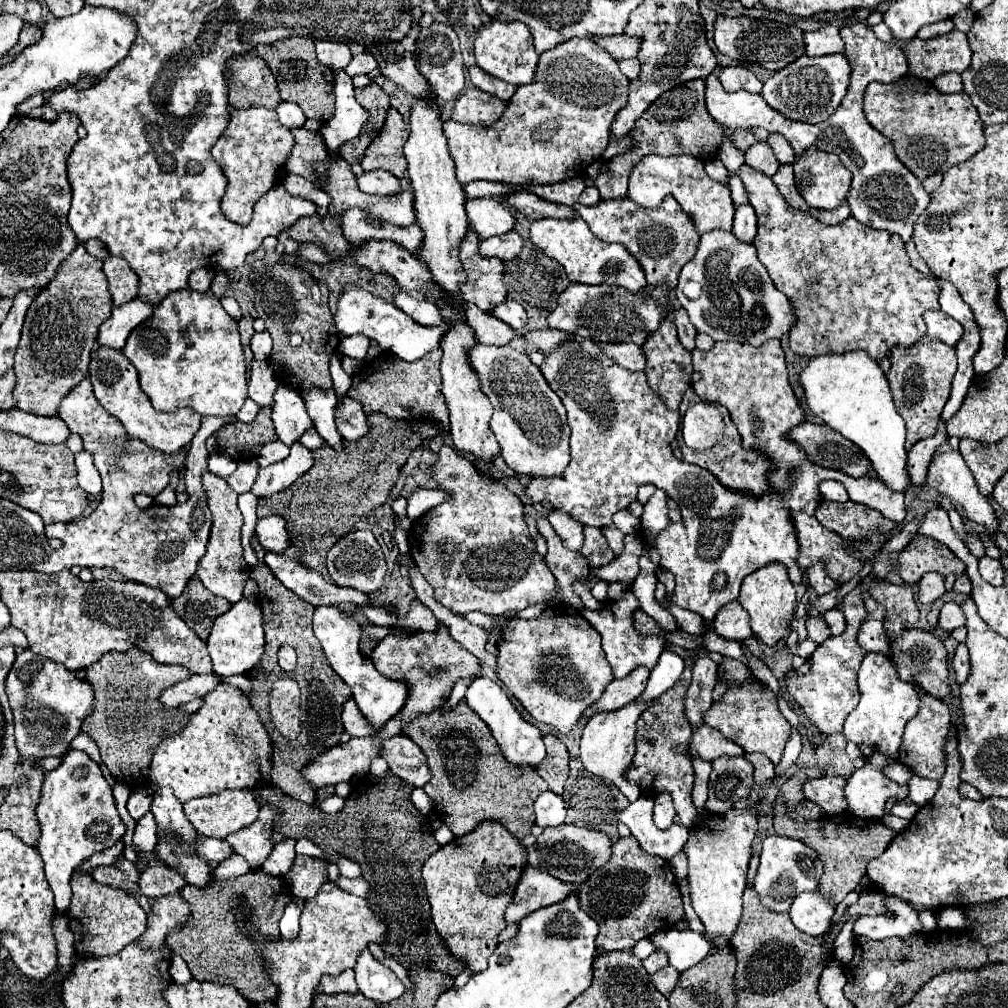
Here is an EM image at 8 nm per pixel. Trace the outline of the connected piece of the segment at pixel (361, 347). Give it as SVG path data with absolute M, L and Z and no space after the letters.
M353 335L349 337L342 337L339 340L339 350L345 356L356 358L364 361L370 346L370 340L363 335Z

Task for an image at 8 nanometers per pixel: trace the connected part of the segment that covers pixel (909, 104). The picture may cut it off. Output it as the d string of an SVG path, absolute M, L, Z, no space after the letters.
M910 74L892 84L868 84L864 114L876 130L892 140L900 162L920 180L966 162L986 146L984 122L966 92L942 94L932 82L912 78Z

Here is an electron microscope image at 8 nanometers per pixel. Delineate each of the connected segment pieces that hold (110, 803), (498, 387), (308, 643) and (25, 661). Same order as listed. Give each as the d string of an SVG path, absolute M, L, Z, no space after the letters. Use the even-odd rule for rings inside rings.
M68 750L62 764L44 776L36 816L40 822L40 840L36 848L44 860L44 872L56 898L56 910L66 914L72 898L72 872L94 852L116 844L124 836L126 826L118 816L112 788L102 776L100 766L82 750Z
M476 344L468 352L470 364L480 376L482 392L490 398L494 414L490 428L502 448L508 468L524 476L558 476L570 462L570 426L558 394L548 386L540 368L512 346Z
M264 562L258 564L258 568L252 570L252 578L258 582L260 586L260 594L256 596L256 602L260 604L262 612L264 612L264 632L266 632L266 652L262 656L262 662L258 664L258 668L254 668L254 678L252 678L252 686L254 690L250 692L250 704L252 708L258 712L270 742L272 742L272 784L276 788L280 788L284 794L292 796L294 800L312 804L316 798L316 792L306 786L300 778L300 768L306 766L310 760L314 760L318 754L322 754L324 750L332 748L338 744L340 734L344 732L342 722L340 722L340 712L342 712L342 704L350 698L350 688L346 686L346 682L330 668L324 650L318 642L318 638L312 632L312 612L314 606L310 606L308 602L304 602L302 598L298 598L294 592L290 592L282 582L278 582L274 578L274 574L270 572L268 566L264 566ZM280 646L292 646L298 654L298 666L292 672L286 672L278 666L278 650ZM280 680L294 680L300 684L300 704L298 704L298 712L292 714L290 720L286 720L284 724L280 724L278 728L272 722L272 714L270 714L270 690L274 690L274 686ZM288 730L288 734L294 734L294 740L290 740L288 736L284 736Z
M24 650L16 656L14 666L6 678L6 694L14 714L20 764L24 764L28 758L62 758L68 744L80 734L82 722L94 710L94 688L90 682L78 680L62 664L46 660L30 650Z

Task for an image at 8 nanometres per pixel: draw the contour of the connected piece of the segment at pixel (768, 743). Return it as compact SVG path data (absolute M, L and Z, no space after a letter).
M750 680L746 686L728 686L724 698L712 702L706 718L702 718L706 726L712 726L724 738L736 742L744 752L762 752L766 754L772 764L778 764L784 752L784 744L790 736L790 724L780 714L776 704L776 694L762 682Z

